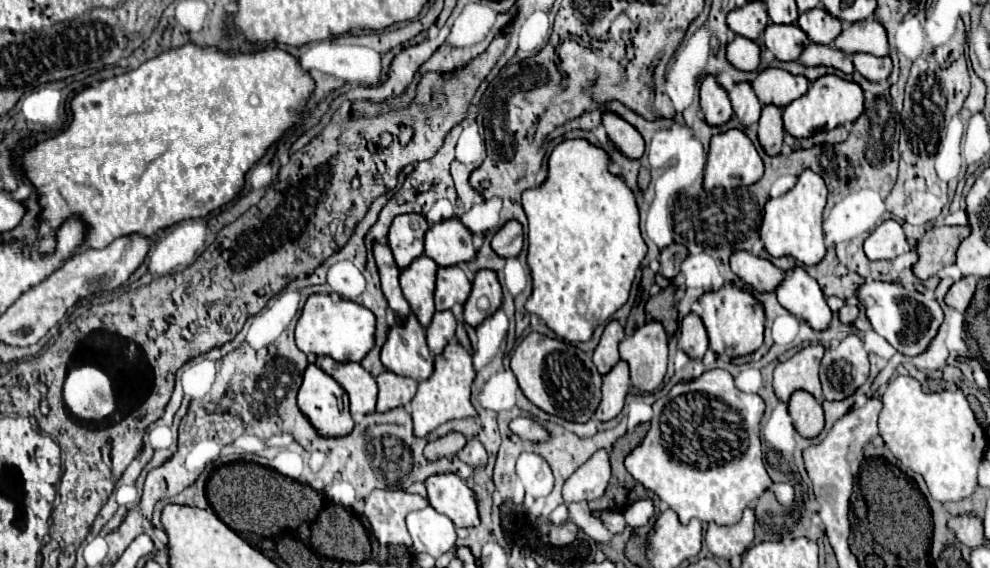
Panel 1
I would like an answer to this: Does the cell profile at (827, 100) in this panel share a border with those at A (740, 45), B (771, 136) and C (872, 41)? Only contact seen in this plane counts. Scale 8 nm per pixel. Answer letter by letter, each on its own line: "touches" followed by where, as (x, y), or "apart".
A: apart
B: touches (782, 121)
C: apart

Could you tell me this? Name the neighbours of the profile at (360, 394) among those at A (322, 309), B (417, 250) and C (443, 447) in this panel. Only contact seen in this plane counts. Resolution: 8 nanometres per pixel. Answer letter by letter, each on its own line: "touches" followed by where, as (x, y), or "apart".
A: touches (340, 361)
B: apart
C: apart

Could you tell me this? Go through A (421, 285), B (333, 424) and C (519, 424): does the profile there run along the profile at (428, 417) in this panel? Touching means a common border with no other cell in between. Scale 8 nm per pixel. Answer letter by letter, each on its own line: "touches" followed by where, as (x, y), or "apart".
A: apart
B: apart
C: apart

